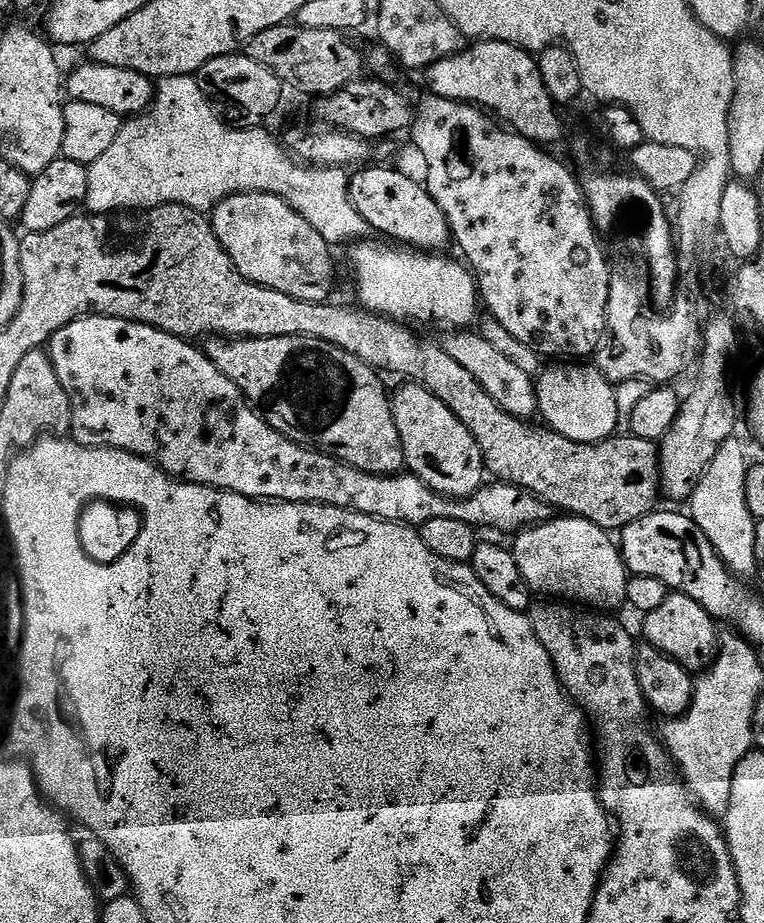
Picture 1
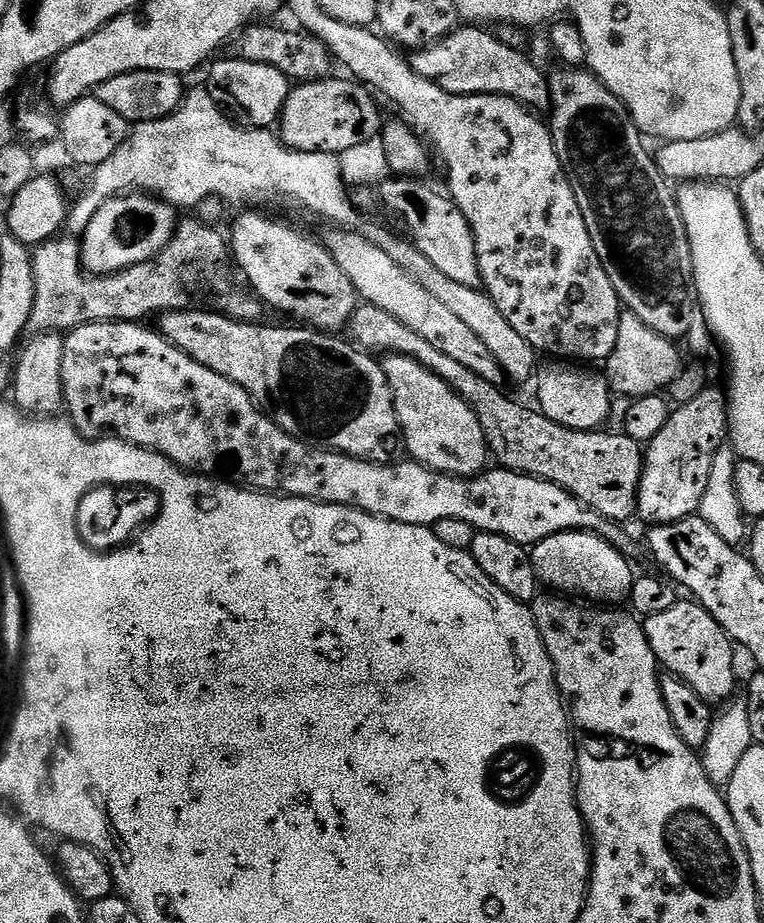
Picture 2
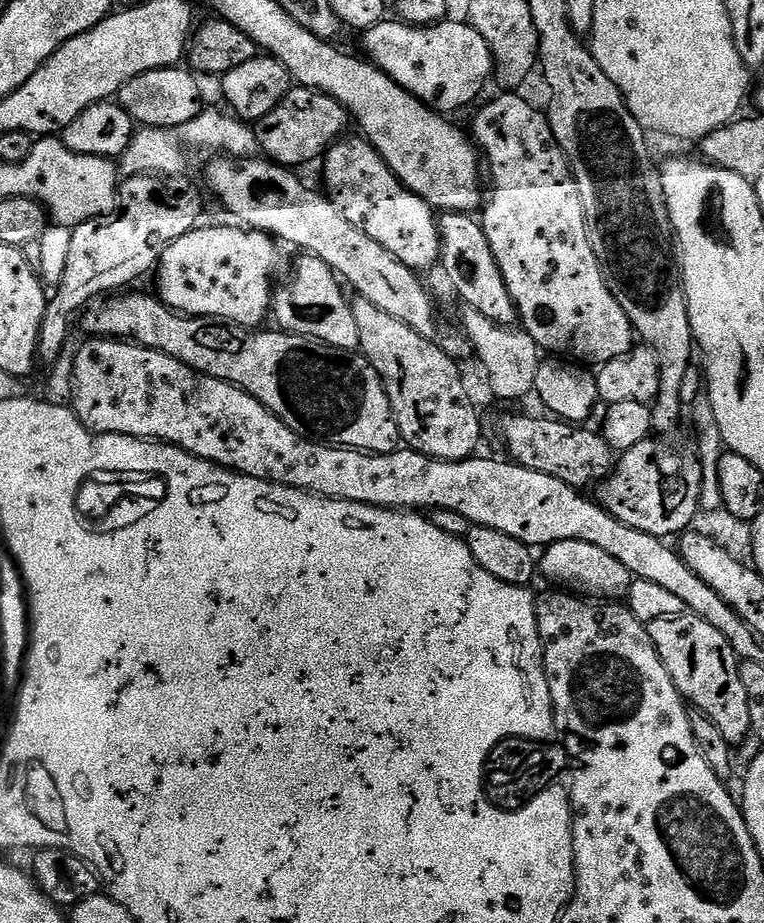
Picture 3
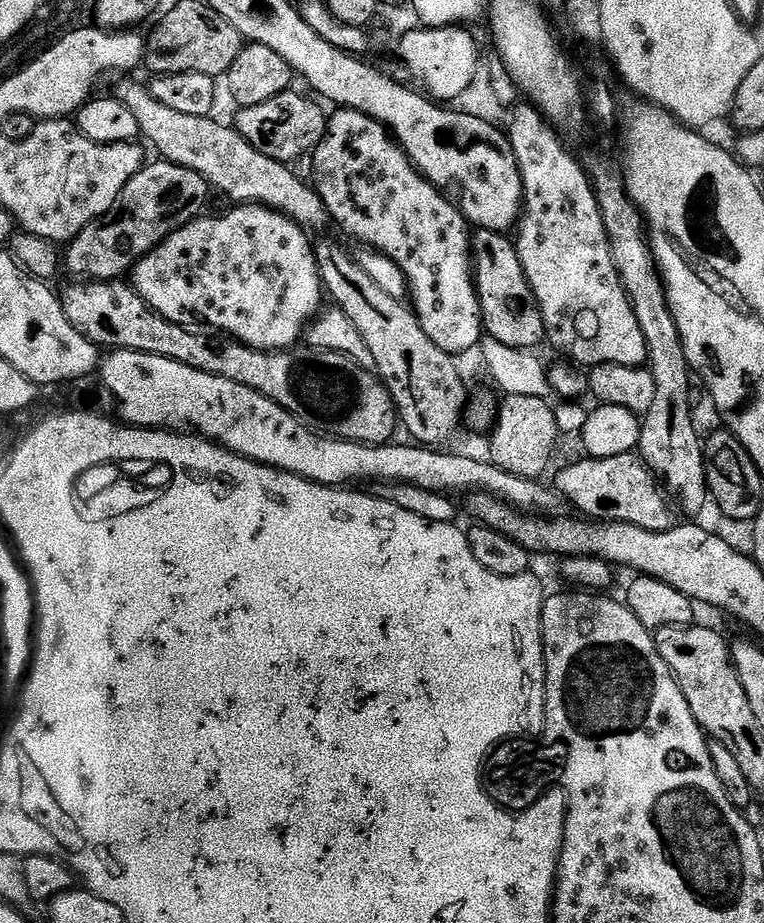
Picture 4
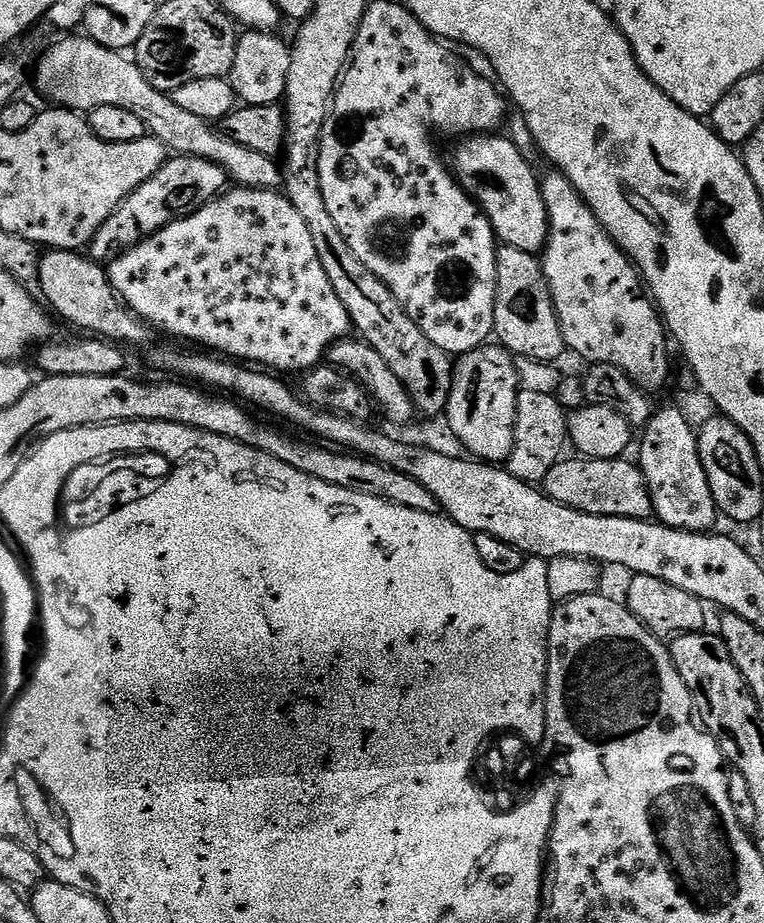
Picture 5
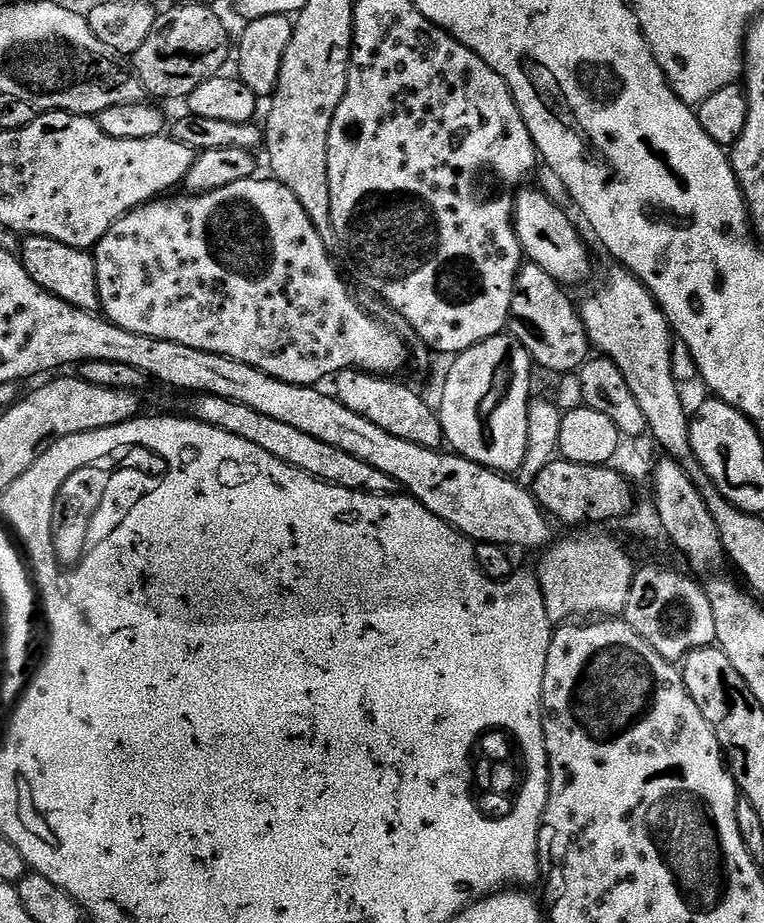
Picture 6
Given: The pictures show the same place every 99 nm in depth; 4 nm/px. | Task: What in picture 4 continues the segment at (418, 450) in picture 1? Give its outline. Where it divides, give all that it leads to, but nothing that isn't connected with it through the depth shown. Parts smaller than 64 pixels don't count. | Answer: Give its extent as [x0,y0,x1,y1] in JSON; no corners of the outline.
[314,239,470,446]

